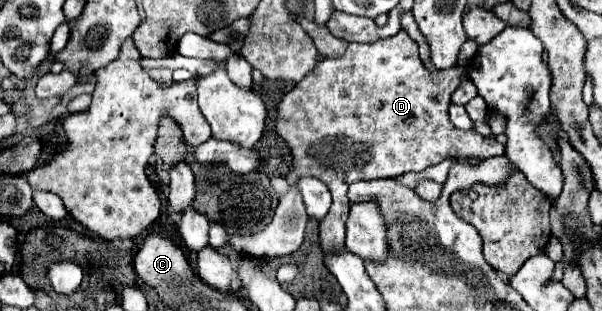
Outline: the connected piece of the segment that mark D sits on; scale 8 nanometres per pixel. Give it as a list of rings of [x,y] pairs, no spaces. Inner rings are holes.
[[[400,31],[390,39],[380,39],[368,45],[348,43],[346,51],[340,57],[318,61],[314,71],[300,83],[296,83],[290,93],[286,93],[286,97],[278,105],[276,135],[286,141],[294,157],[294,169],[288,173],[288,181],[298,179],[302,175],[314,175],[328,185],[334,199],[326,221],[320,223],[320,241],[326,253],[344,245],[344,225],[350,207],[346,191],[350,183],[398,177],[410,171],[424,171],[426,167],[438,165],[450,157],[488,159],[504,155],[504,145],[496,139],[484,137],[476,131],[458,131],[452,127],[448,119],[450,97],[466,79],[468,71],[458,65],[446,71],[426,69],[418,55],[418,43],[406,31]],[[326,135],[334,135],[336,139],[326,141]]]

